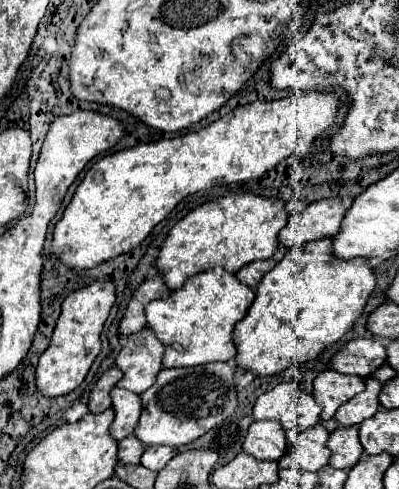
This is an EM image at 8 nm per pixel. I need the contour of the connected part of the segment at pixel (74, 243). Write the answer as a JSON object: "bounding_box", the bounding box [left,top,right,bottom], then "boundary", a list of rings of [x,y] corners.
{"bounding_box":[52,92,340,270],"boundary":[[[306,92],[294,94],[282,100],[255,101],[232,110],[230,114],[218,118],[206,128],[188,132],[170,140],[158,140],[148,144],[138,144],[134,148],[118,150],[100,158],[84,176],[76,188],[72,202],[66,206],[62,218],[54,226],[52,234],[52,252],[54,256],[72,270],[88,270],[106,260],[112,260],[128,250],[136,248],[150,230],[162,222],[178,202],[188,194],[208,190],[218,184],[232,184],[242,180],[260,178],[264,172],[272,170],[280,160],[288,156],[298,156],[303,160],[308,156],[312,142],[320,136],[336,118],[340,100],[334,94]]]}

